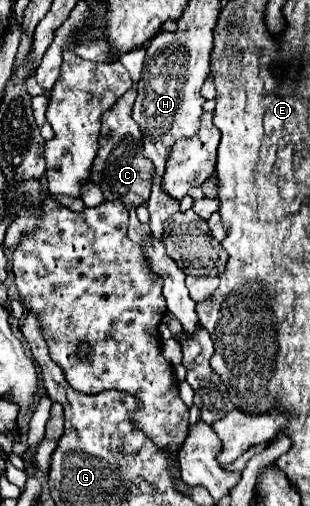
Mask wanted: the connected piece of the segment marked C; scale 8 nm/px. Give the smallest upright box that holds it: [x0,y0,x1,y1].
[90,85,154,209]

